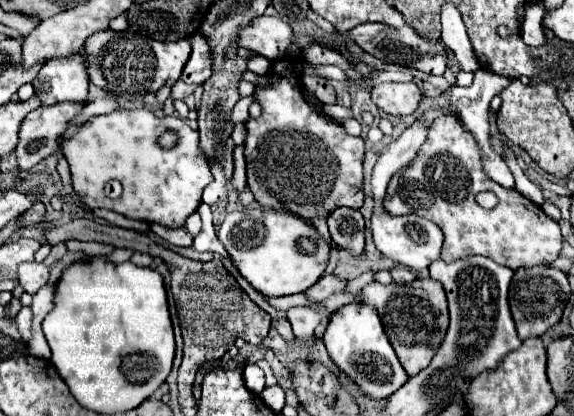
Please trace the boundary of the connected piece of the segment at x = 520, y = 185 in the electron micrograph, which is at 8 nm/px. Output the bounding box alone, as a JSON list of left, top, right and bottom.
[504,149,544,207]

